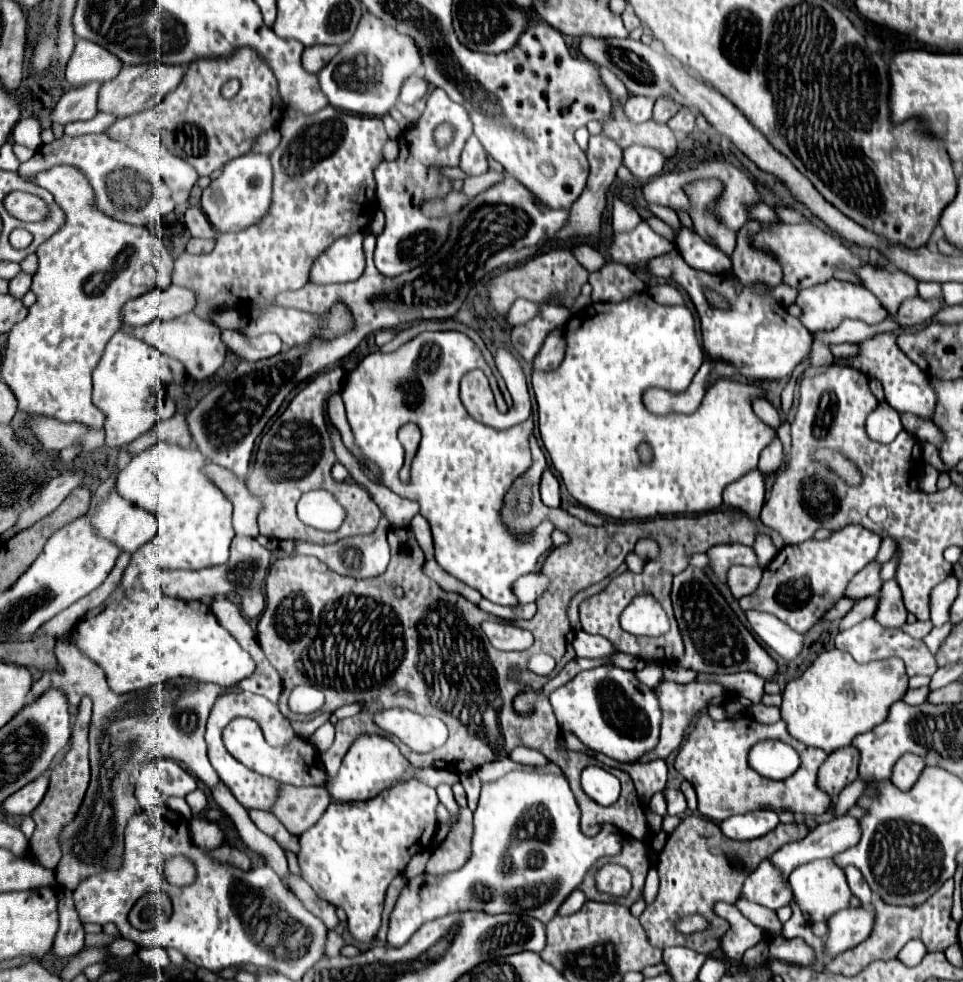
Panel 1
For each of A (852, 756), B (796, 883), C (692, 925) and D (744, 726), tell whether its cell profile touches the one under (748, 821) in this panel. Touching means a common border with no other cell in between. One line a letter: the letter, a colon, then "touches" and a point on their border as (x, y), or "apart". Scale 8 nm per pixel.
A: apart
B: apart
C: apart
D: touches (750, 812)

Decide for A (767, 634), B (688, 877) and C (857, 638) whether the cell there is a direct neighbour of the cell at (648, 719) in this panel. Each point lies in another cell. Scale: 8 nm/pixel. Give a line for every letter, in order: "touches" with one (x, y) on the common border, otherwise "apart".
A: apart
B: apart
C: apart

